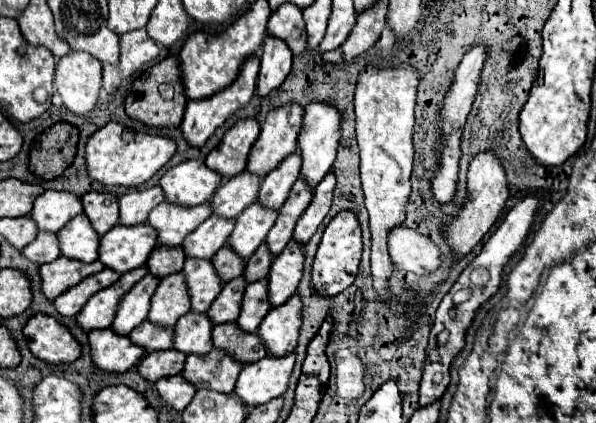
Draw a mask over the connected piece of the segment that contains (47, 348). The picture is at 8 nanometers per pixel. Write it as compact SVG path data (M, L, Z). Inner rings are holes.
M34 314L26 328L24 336L32 354L50 364L66 364L80 358L80 344L70 334L70 330L48 314Z

